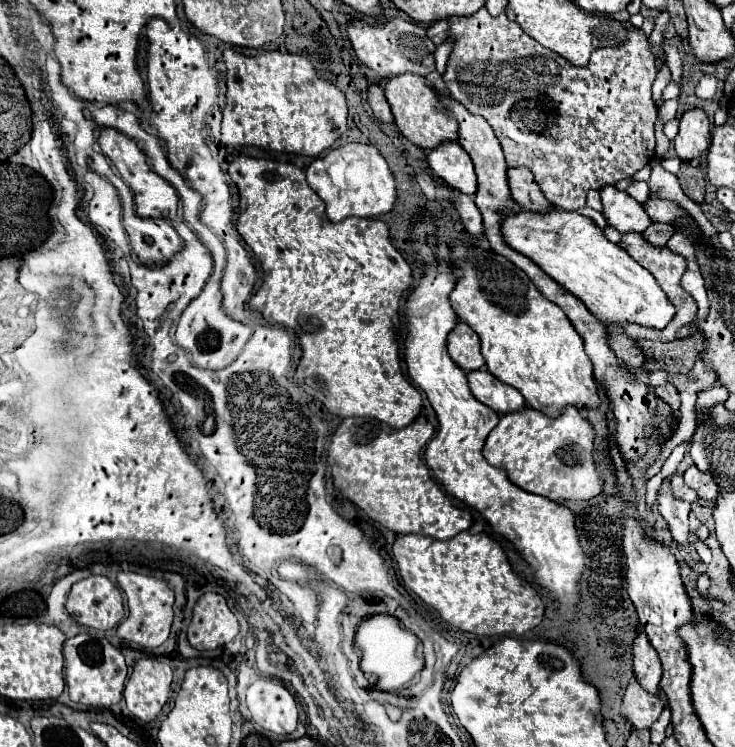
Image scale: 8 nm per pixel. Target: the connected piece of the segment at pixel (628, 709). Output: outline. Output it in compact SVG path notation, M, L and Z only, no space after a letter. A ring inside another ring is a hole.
M631 681L623 697L621 713L633 727L643 729L643 727L649 727L661 715L663 707L665 707L665 701L659 695L647 693L639 685L639 681Z

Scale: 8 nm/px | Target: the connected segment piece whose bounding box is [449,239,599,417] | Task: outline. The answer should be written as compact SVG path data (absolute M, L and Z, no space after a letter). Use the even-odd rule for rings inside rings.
M459 239L449 243L449 251L453 267L457 267L461 273L449 299L457 317L479 335L487 371L491 371L499 381L519 389L529 407L539 409L549 417L557 417L565 405L575 405L579 409L585 405L597 407L599 393L593 377L593 365L585 353L583 339L571 321L567 321L563 309L559 309L553 301L547 301L535 283L517 265L511 265L511 261L497 255L495 251L483 251L481 247Z

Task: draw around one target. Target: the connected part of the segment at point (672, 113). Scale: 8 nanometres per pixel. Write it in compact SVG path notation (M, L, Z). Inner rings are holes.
M677 96L675 99L665 101L658 108L658 117L664 122L673 119L676 116L676 111L678 109L678 101L679 101L679 96Z

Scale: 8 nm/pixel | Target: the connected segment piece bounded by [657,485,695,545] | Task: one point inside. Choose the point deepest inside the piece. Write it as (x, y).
(676, 514)

